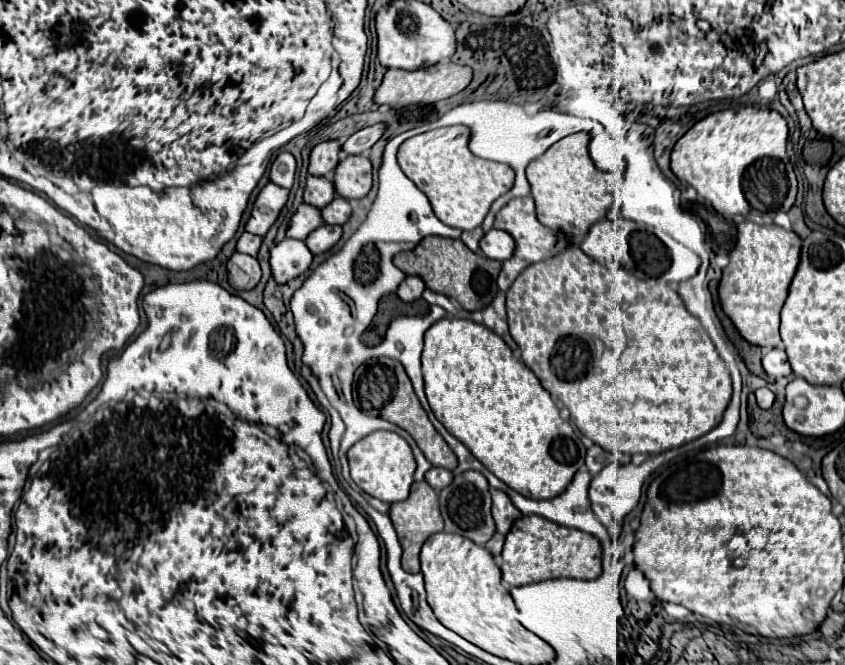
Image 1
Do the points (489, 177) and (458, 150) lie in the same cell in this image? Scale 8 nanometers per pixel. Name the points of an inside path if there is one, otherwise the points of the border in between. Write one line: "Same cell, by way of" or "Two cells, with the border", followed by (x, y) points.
Same cell, by way of (476, 162)

